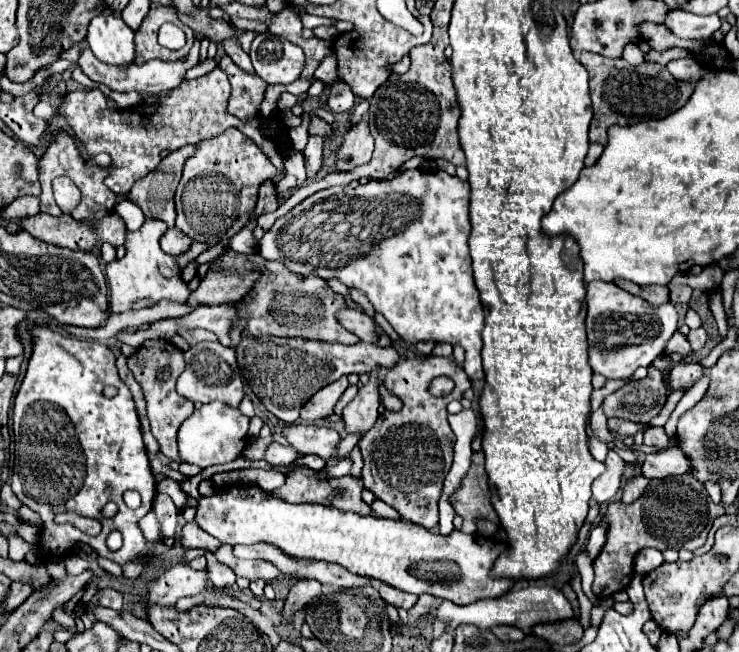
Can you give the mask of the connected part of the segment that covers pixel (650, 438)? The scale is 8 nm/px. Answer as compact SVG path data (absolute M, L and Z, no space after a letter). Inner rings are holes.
M648 428L644 432L644 444L646 446L660 446L660 448L664 448L668 444L668 440L670 438L666 436L666 432L662 428Z

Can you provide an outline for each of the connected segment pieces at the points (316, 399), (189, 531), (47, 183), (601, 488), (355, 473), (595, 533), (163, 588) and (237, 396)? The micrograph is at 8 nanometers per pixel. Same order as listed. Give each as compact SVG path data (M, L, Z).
M342 376L340 380L324 386L322 390L318 390L300 410L300 418L304 422L316 422L322 420L326 416L332 414L334 404L338 402L338 398L342 396L342 392L348 388L348 378Z
M188 522L182 530L182 546L184 548L204 548L204 550L216 554L216 550L222 546L222 542L216 542L216 538L208 538L208 534L204 534L204 530L200 530L196 526L196 522Z
M60 132L54 136L52 144L46 148L44 156L40 158L40 184L42 184L42 194L38 196L40 198L40 212L46 212L50 216L62 216L62 210L58 208L58 204L54 202L54 196L52 196L52 180L56 176L68 176L82 192L82 200L80 204L70 212L70 216L74 220L100 220L104 218L106 214L110 214L114 210L114 204L116 204L116 194L112 194L106 184L104 184L104 178L108 176L108 170L100 168L100 166L86 166L86 162L82 160L78 148L76 148L76 142L72 136L68 136L66 132Z
M610 450L610 454L608 454L604 464L606 464L606 471L596 478L592 484L592 495L597 504L589 509L586 518L588 522L593 522L598 516L600 504L610 502L616 496L616 492L620 490L625 462L614 450Z
M356 445L349 455L352 459L353 465L350 471L350 475L357 479L361 479L361 471L363 468L363 458L358 445Z
M602 520L596 528L592 528L592 532L590 532L590 542L588 542L588 546L586 546L590 558L596 558L596 554L602 550L602 546L604 546L604 542L606 542L606 530L608 530L606 520Z
M176 564L162 578L150 584L150 600L148 604L164 604L174 606L178 598L200 594L210 584L208 572L200 572L190 568L188 564Z
M200 342L200 344L188 348L184 352L184 358L186 358L186 368L180 374L178 384L176 384L176 390L184 398L188 398L192 402L200 402L200 404L214 402L214 400L226 402L230 406L240 404L240 400L244 396L244 392L242 392L244 384L242 384L240 368L236 366L236 356L234 356L232 348L226 348L220 342Z

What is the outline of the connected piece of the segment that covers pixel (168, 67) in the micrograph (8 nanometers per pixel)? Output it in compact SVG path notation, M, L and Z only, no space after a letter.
M195 39L190 52L186 54L184 60L176 60L176 62L164 62L164 60L150 60L150 62L144 62L144 64L136 64L132 62L130 66L114 66L114 64L104 64L100 62L92 50L88 50L88 46L84 46L84 52L79 57L79 66L82 68L82 72L94 80L94 82L102 82L106 84L108 88L116 90L116 92L128 92L128 90L136 90L140 94L160 94L160 92L168 92L168 90L174 90L182 84L184 76L186 76L186 70L194 68L198 62L200 62L200 42Z

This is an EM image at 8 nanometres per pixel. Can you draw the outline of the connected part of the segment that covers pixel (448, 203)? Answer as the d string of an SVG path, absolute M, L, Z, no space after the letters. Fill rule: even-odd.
M406 170L384 182L368 182L358 188L334 186L306 198L286 216L278 218L270 232L260 240L260 256L280 260L298 274L316 274L320 278L340 278L346 286L366 292L376 312L382 312L390 326L406 344L420 340L460 344L465 350L463 369L470 380L482 380L482 338L484 308L472 282L472 260L468 258L468 182L460 182L446 172L426 174Z

